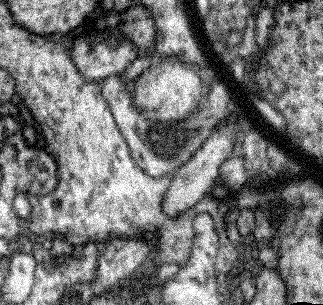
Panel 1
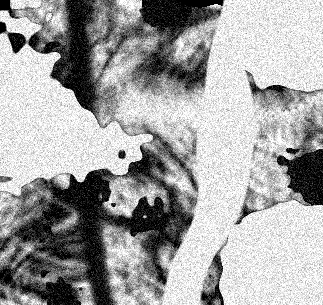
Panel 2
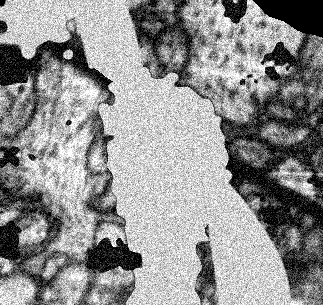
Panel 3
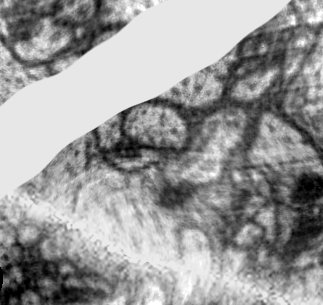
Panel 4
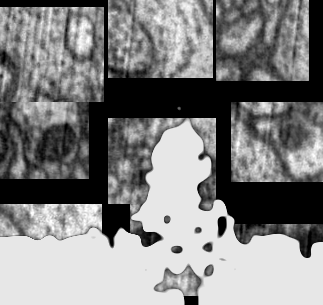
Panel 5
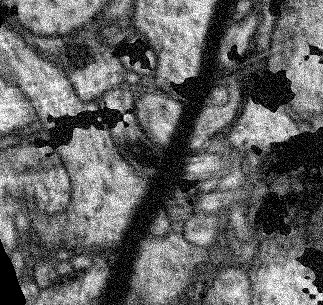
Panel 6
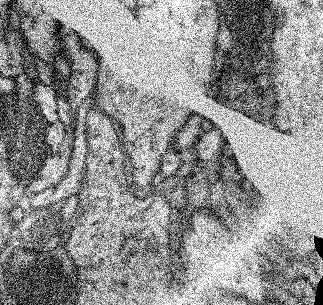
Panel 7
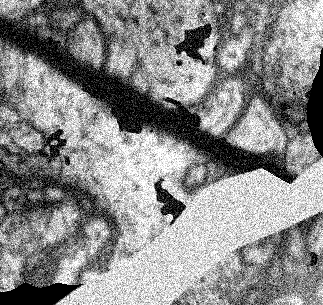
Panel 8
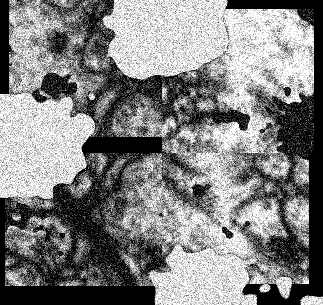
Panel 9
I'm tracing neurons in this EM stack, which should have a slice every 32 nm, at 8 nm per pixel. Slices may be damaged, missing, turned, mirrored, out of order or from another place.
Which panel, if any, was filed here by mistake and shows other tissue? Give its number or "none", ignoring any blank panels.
7

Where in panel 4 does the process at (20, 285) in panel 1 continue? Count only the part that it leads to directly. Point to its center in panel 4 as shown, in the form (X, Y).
(31, 302)

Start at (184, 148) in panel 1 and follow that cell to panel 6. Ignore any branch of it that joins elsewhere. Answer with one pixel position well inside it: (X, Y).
(117, 104)

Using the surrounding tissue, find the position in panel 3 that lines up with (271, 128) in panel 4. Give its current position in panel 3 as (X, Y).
(291, 172)

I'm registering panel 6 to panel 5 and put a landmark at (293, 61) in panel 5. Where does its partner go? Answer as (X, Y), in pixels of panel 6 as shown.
(290, 64)

